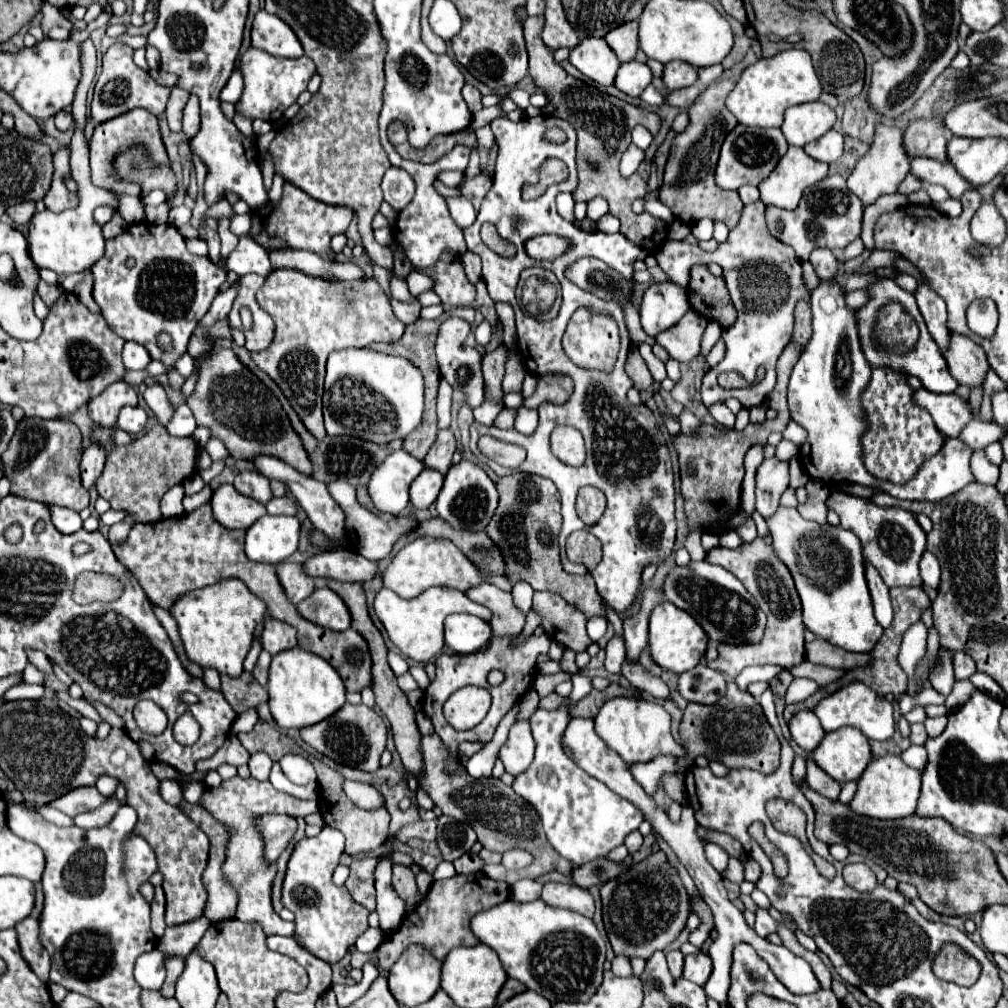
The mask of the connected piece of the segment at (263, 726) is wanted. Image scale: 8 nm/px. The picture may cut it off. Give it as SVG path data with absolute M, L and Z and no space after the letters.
M257 721L255 729L249 731L249 733L239 733L237 735L241 745L249 751L249 753L267 753L273 761L279 761L285 753L297 753L299 755L305 755L305 751L301 749L287 735L279 735L273 727L269 727L265 721Z

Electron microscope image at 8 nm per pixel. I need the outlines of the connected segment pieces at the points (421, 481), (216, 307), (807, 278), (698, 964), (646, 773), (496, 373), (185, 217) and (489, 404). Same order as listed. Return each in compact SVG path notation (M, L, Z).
M423 469L411 483L409 487L409 497L411 497L411 505L415 509L429 509L443 485L443 475L435 469Z
M231 285L227 291L221 291L221 293L215 297L215 301L213 301L211 309L207 311L207 315L201 319L199 327L207 329L207 327L211 327L215 321L225 319L225 317L229 315L229 311L231 311L231 305L233 305L235 297L237 297L237 289L239 289L239 285Z
M809 261L802 262L804 283L810 293L818 286L819 277Z
M697 953L697 955L687 955L685 957L685 967L683 967L683 977L689 979L695 985L705 985L711 975L711 959L709 955Z
M661 757L661 759L655 759L653 763L635 763L629 767L633 779L643 787L645 792L653 796L660 783L661 775L663 773L677 773L679 777L684 777L684 771L679 771L677 765L675 765L675 757Z
M497 347L495 351L487 351L483 355L483 379L485 379L485 389L487 389L487 395L503 405L503 397L505 397L505 391L501 389L501 381L503 381L503 373L505 373L505 347Z
M185 205L176 206L169 210L168 223L178 228L181 225L188 223L191 216L192 210Z
M485 399L481 407L473 409L473 417L475 417L475 421L479 421L479 423L483 423L483 425L489 425L489 427L491 427L491 425L495 423L495 419L497 419L499 411L501 411L501 407L499 407L499 405L495 405L493 401Z

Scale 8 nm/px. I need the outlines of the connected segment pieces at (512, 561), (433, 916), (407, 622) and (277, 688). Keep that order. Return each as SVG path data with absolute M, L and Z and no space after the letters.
M513 473L497 481L497 491L499 507L489 523L487 533L505 555L509 579L525 579L535 591L559 593L567 603L575 605L587 619L607 617L607 611L601 603L591 575L569 575L561 567L557 547L557 535L561 527L557 487L549 479L537 475Z
M473 873L473 875L455 875L451 879L443 879L443 881L435 881L429 889L429 893L425 895L425 899L405 915L403 923L399 929L395 929L375 951L377 955L377 965L383 971L389 971L391 965L403 955L403 951L411 945L423 945L427 951L431 951L431 955L439 961L445 959L445 955L453 949L453 947L461 947L461 945L477 945L477 937L471 933L469 929L469 919L489 907L495 907L503 901L509 899L509 887L507 883L499 883L489 879L485 873Z
M383 587L377 593L373 607L375 607L375 615L379 617L379 621L387 629L391 643L403 655L407 655L407 657L411 657L413 661L419 661L419 663L431 661L433 655L443 649L443 621L445 621L447 615L451 615L451 611L463 611L463 613L469 613L469 615L477 615L479 619L483 619L487 623L491 623L491 619L493 619L491 609L471 601L461 591L449 589L449 587L431 587L425 593L421 593L419 597L413 597L409 601L397 597L391 589Z
M299 647L281 651L273 657L269 667L267 693L271 715L277 726L283 729L301 729L319 723L345 703L345 687L337 671L319 655L313 655Z

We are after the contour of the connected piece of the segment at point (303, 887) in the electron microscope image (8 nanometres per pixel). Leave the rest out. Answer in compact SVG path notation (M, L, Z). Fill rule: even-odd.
M323 827L317 837L301 839L287 863L285 881L283 881L283 907L295 913L297 937L303 945L327 963L335 963L343 959L345 951L355 943L355 939L367 929L365 907L353 901L351 893L345 887L335 887L331 875L339 865L339 857L343 853L343 833L333 827Z

